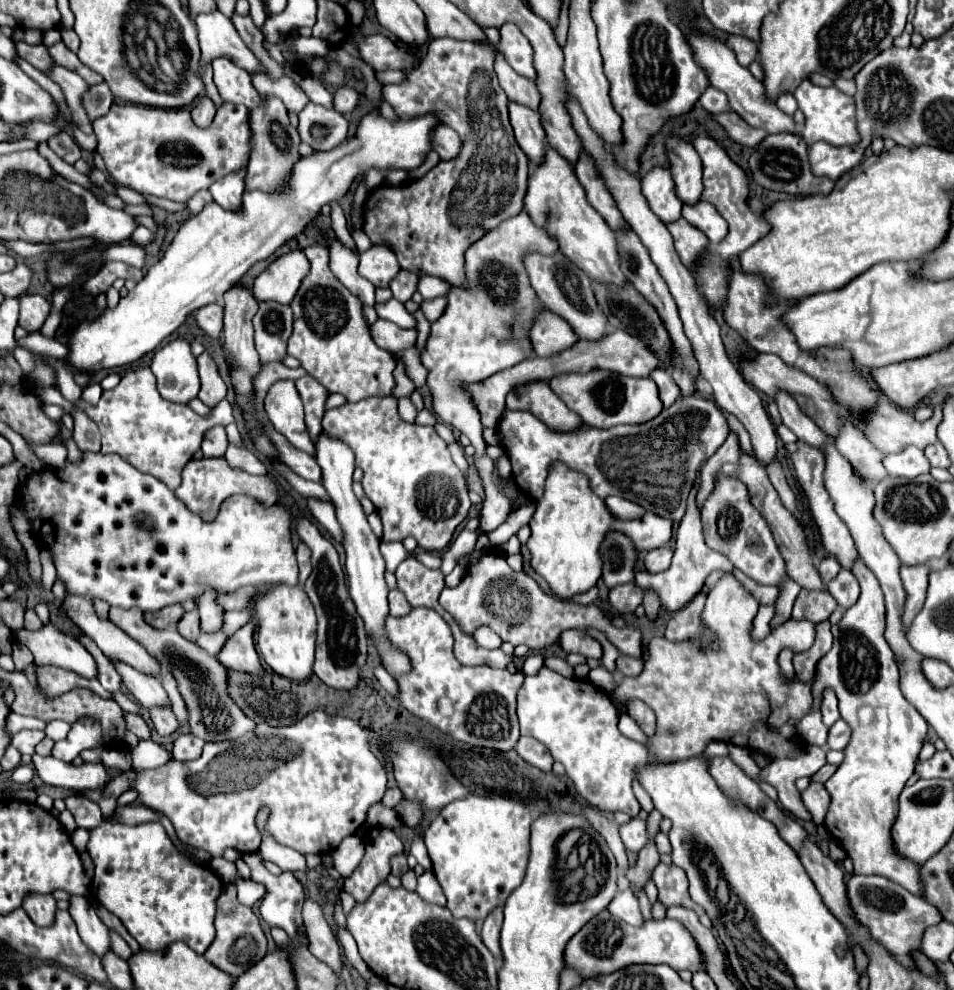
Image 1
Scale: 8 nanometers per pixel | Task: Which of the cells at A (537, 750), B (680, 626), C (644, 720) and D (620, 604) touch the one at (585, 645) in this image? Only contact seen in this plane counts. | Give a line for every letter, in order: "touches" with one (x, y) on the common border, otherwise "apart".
A: apart
B: apart
C: apart
D: apart

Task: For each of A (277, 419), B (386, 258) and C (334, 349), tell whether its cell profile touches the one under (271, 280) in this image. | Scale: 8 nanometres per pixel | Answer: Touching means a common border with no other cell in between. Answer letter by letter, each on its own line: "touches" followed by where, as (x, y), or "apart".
A: apart
B: apart
C: touches (305, 275)

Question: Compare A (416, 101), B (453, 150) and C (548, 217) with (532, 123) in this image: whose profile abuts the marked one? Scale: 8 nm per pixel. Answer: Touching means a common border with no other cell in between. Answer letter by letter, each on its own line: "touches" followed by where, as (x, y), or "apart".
A: touches (515, 137)
B: apart
C: touches (542, 160)

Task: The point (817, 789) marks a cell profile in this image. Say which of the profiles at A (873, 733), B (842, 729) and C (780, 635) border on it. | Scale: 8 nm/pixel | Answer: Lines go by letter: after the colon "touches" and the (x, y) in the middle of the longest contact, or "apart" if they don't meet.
A: touches (829, 802)
B: apart
C: touches (804, 806)

